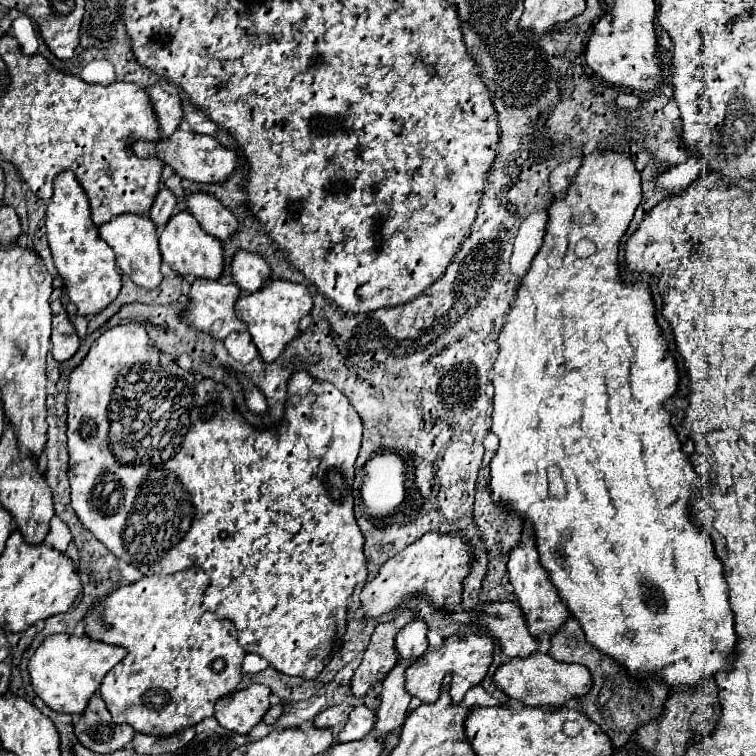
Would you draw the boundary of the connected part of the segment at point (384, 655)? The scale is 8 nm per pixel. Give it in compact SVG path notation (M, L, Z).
M406 609L400 615L396 615L392 621L376 625L370 645L364 651L364 659L352 677L352 693L356 697L362 697L376 681L382 681L386 673L398 663L398 653L394 649L394 637L414 617L416 613Z

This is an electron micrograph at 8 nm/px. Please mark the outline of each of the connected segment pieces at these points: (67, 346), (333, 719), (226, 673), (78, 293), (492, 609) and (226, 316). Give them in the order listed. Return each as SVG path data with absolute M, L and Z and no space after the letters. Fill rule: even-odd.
M60 301L52 303L52 337L50 351L56 361L68 361L80 347L80 339L76 335L74 325L70 323L66 309Z
M340 703L340 705L334 705L334 707L328 707L324 709L322 713L316 715L314 719L314 727L318 729L342 729L348 721L348 715L350 715L352 707L348 707L348 703Z
M190 567L174 575L142 577L132 585L112 591L98 607L94 607L86 615L84 631L92 639L114 643L128 651L124 661L120 661L116 669L112 669L112 673L108 673L100 685L100 695L108 711L112 713L114 723L118 725L126 723L138 733L168 737L186 727L194 727L206 717L212 717L214 703L216 703L214 717L224 729L230 729L234 733L248 735L252 727L262 721L262 715L270 709L270 701L268 701L270 689L266 685L250 685L244 691L230 693L236 689L236 685L242 679L240 665L246 653L236 641L236 629L232 627L232 623L224 621L224 617L216 613L208 613L202 609L202 595L208 583L210 583L210 577L200 567L198 569Z
M64 171L54 179L54 195L46 211L46 237L50 243L54 267L64 281L68 299L78 307L78 315L88 317L106 309L120 293L122 275L116 267L112 247L108 247L98 237L98 227L90 217L86 191L70 171Z
M486 603L478 619L488 633L500 641L502 653L510 659L528 657L540 649L538 637L530 635L522 609L514 603Z
M196 279L190 291L190 303L182 317L196 329L204 329L204 333L212 335L214 339L226 339L234 331L246 331L246 325L236 317L236 301L242 295L242 289L236 283L222 283L222 281L208 281L208 279Z

